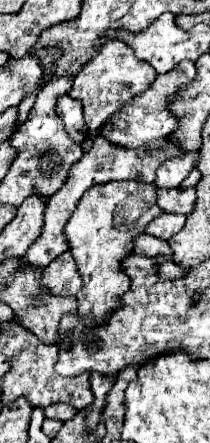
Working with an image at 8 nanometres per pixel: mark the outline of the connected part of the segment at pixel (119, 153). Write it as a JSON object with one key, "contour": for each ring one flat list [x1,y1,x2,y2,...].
{"contour":[[98,132,92,134,94,136,94,146,88,154,82,156,80,162,76,162,70,170,70,176,66,180,66,184,48,200,46,210,44,210,44,226,42,226,42,234,34,240,34,244,28,248,28,252,24,254,24,258,20,258,20,268,46,268,56,256,60,256,62,252,68,250,68,244,64,240,64,224,68,222,68,218,72,216,72,212,76,210,78,200,82,198,82,194,92,188,94,184,100,182,112,182,112,180,140,180,140,182,154,182,156,178,156,168,174,156,182,156,180,148,176,146,168,146,168,140,158,140,152,144,146,144,144,148,138,150,128,150,128,148,112,148,112,144,106,144,106,140,100,140]]}

